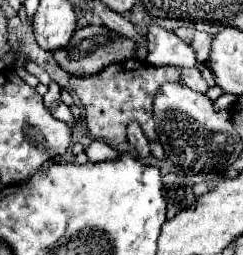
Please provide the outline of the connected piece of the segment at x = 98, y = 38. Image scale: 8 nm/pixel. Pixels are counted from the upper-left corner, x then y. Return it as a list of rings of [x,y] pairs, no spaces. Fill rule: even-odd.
[[[85,26],[77,32],[75,44],[55,50],[55,60],[75,76],[91,76],[109,64],[135,58],[135,42],[115,36],[107,26]]]

